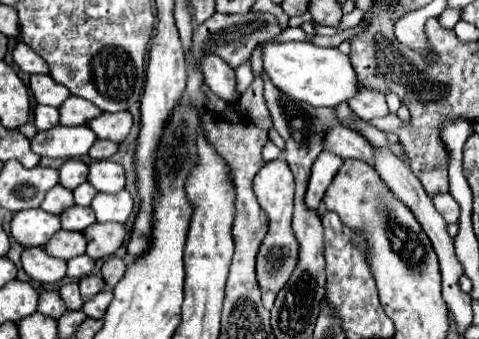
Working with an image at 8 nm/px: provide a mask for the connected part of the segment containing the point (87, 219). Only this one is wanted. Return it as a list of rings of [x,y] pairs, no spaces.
[[[79,205],[65,209],[59,215],[59,219],[61,219],[61,227],[67,231],[83,231],[95,223],[95,215],[91,213],[91,207],[79,207]]]

